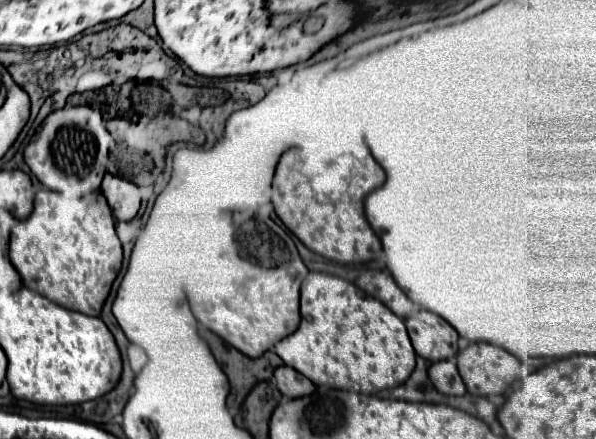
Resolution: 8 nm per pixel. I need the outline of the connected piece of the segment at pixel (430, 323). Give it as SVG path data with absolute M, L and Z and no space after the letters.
M417 311L405 319L405 325L417 355L423 359L443 361L457 355L459 335L443 317L429 311Z

